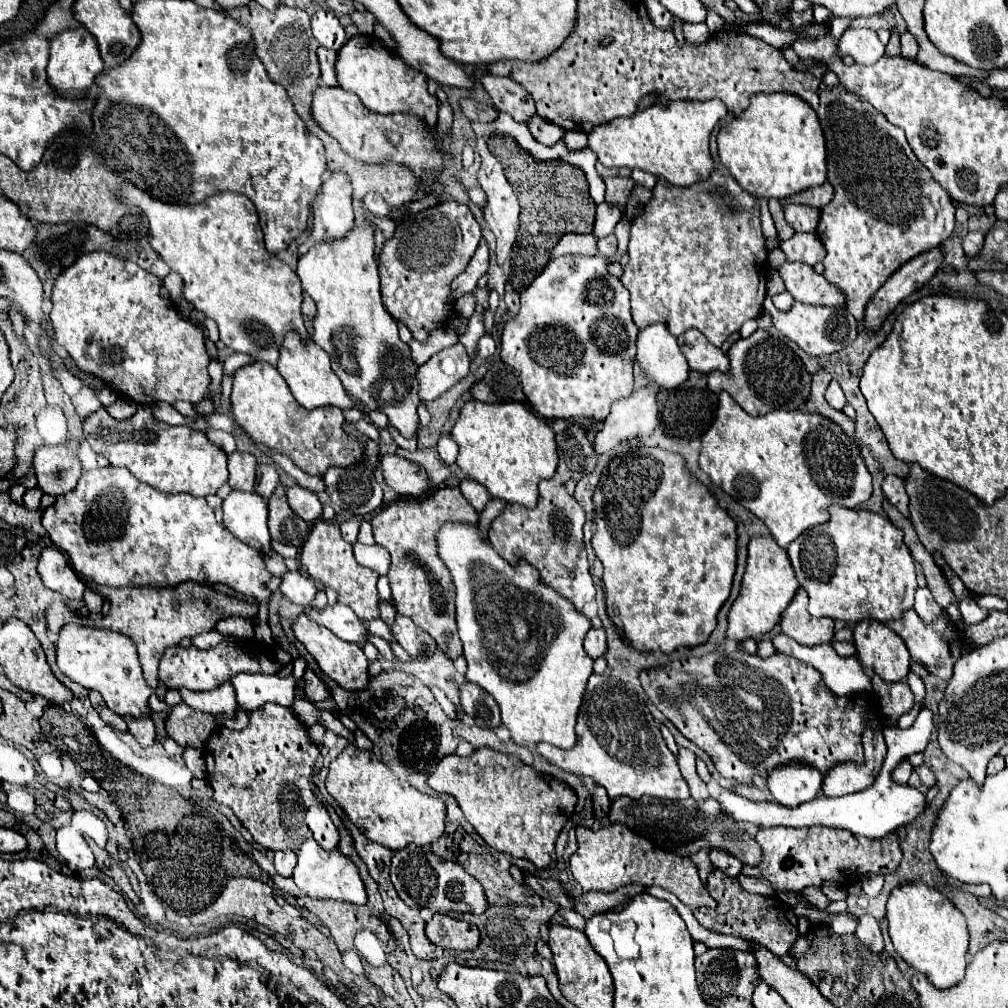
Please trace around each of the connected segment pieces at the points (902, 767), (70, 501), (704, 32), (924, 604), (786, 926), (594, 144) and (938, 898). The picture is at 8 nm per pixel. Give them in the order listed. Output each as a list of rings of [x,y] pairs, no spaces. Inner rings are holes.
[[[902,761],[902,763],[900,763],[896,769],[894,769],[892,779],[894,779],[896,783],[908,783],[910,773],[912,773],[912,765],[910,765],[908,761]]]
[[[108,465],[108,467],[100,467],[100,469],[86,471],[86,473],[80,477],[76,489],[72,489],[70,493],[64,493],[64,495],[60,495],[60,497],[56,497],[56,503],[50,505],[50,507],[42,513],[42,525],[46,527],[46,531],[48,531],[50,539],[52,539],[52,543],[54,543],[58,549],[62,549],[64,553],[68,553],[68,559],[72,561],[72,567],[74,567],[80,575],[86,575],[88,579],[92,579],[92,581],[98,583],[98,585],[108,585],[108,587],[172,587],[172,585],[178,585],[178,583],[184,583],[184,581],[196,581],[196,583],[206,583],[206,585],[222,583],[222,585],[228,585],[230,589],[234,589],[234,591],[238,591],[238,593],[256,597],[256,599],[260,601],[262,609],[268,607],[268,601],[266,601],[266,599],[268,599],[272,593],[266,589],[266,583],[270,581],[272,575],[266,571],[262,555],[260,555],[256,549],[244,545],[238,537],[232,537],[232,533],[228,533],[224,527],[220,527],[220,525],[216,523],[216,519],[214,519],[214,509],[206,503],[204,497],[194,497],[194,495],[188,495],[188,493],[176,493],[176,495],[172,495],[172,493],[162,493],[162,491],[158,491],[158,489],[154,489],[154,487],[150,487],[150,485],[138,481],[136,477],[132,477],[132,473],[128,473],[128,469],[116,469],[116,467]],[[116,493],[122,497],[122,501],[126,503],[126,507],[124,507],[122,515],[120,515],[120,517],[116,515],[116,519],[114,519],[114,511],[110,511],[110,509],[104,507],[104,505],[106,505],[106,499],[110,499],[110,497],[116,495]]]
[[[682,23],[682,33],[686,41],[691,44],[700,44],[704,41],[708,41],[710,37],[710,31],[706,27],[706,23],[698,23],[698,25],[692,25],[692,23]]]
[[[922,587],[922,589],[916,591],[914,609],[916,609],[916,613],[918,613],[926,623],[928,623],[928,621],[934,621],[940,613],[944,613],[944,611],[936,605],[936,601],[934,601],[934,597],[932,597],[932,593],[930,593],[928,587]]]
[[[714,869],[708,875],[706,887],[718,905],[716,909],[694,909],[694,917],[700,921],[700,925],[722,935],[736,935],[742,939],[758,941],[764,947],[768,947],[776,957],[782,957],[788,953],[788,949],[792,949],[798,937],[798,931],[796,931],[798,919],[792,913],[790,905],[786,905],[778,897],[762,897],[762,895],[748,893],[746,889],[742,889],[736,877],[728,877],[720,869]]]
[[[670,101],[666,105],[652,105],[630,117],[618,117],[588,133],[590,149],[604,167],[630,167],[664,177],[678,187],[706,181],[714,171],[710,157],[710,133],[720,119],[728,115],[722,101]]]
[[[924,883],[894,887],[888,899],[886,919],[894,949],[910,967],[924,973],[938,989],[948,989],[960,983],[966,969],[968,931],[964,915],[942,893]]]

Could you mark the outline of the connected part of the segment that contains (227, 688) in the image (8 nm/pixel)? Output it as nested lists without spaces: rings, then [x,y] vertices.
[[[224,683],[220,685],[220,689],[212,689],[208,693],[196,693],[196,691],[188,691],[188,689],[180,689],[182,701],[190,707],[194,707],[196,711],[204,711],[204,713],[212,713],[212,715],[222,715],[228,719],[234,719],[238,701],[236,701],[236,693],[232,689],[232,683]]]

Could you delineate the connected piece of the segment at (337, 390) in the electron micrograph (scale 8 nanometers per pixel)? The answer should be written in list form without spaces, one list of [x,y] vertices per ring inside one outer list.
[[[288,331],[284,335],[284,343],[280,347],[280,359],[278,359],[276,369],[280,371],[280,375],[288,383],[294,399],[302,407],[306,407],[306,409],[316,409],[322,405],[336,405],[340,409],[352,407],[352,399],[346,395],[340,379],[330,369],[328,353],[324,353],[324,349],[320,349],[314,341],[310,341],[310,337],[306,341],[302,341],[302,337],[296,331]]]

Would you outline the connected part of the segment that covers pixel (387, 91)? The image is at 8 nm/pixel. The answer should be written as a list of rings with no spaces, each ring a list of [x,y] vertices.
[[[356,35],[346,45],[338,51],[338,61],[336,61],[336,73],[338,73],[338,83],[344,91],[352,91],[360,97],[362,105],[374,113],[410,113],[424,117],[428,125],[436,125],[438,121],[438,99],[436,95],[428,93],[426,77],[418,71],[412,71],[400,57],[392,55],[392,51],[374,35]]]

